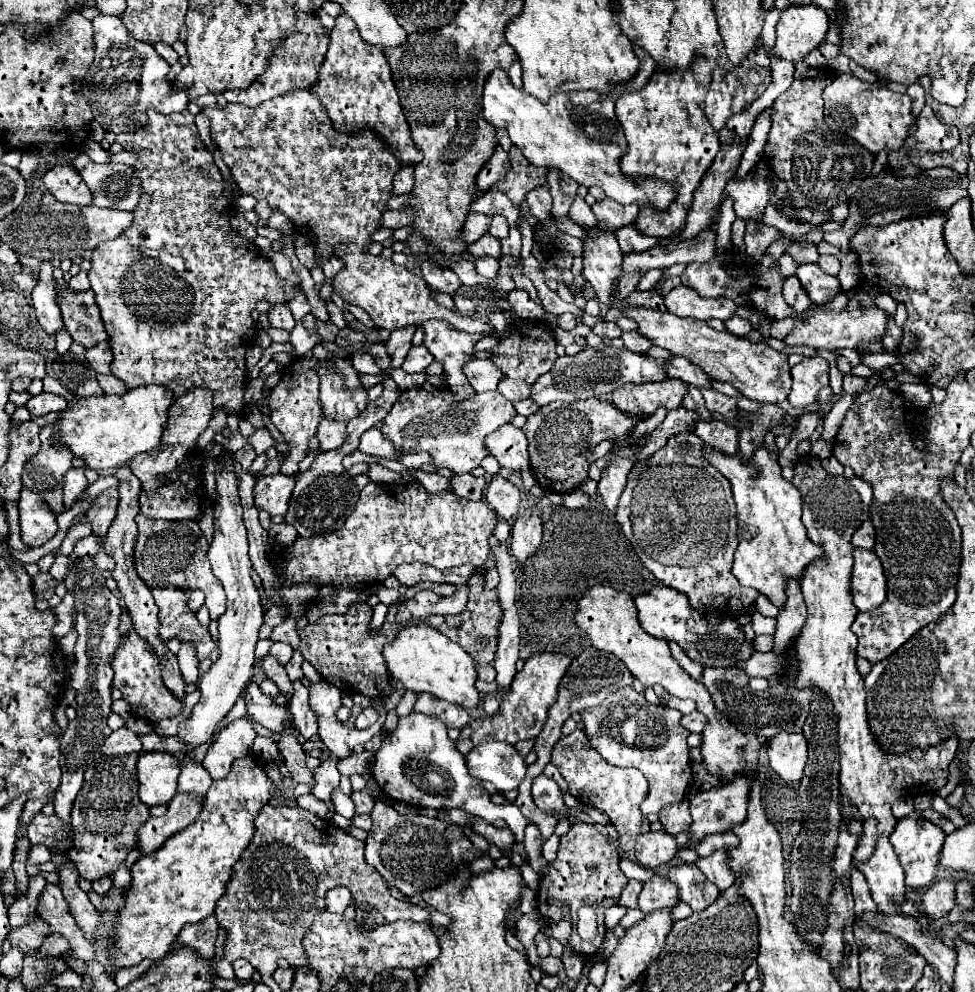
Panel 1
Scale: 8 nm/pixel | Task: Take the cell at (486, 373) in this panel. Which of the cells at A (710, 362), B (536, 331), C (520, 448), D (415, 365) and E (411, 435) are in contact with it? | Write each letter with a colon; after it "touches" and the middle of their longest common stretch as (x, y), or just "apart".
A: apart
B: touches (498, 368)
C: apart
D: apart
E: touches (485, 391)

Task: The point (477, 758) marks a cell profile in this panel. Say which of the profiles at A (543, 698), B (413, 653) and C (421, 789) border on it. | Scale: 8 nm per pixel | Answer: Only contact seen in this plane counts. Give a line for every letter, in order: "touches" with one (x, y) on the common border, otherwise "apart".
A: touches (490, 740)
B: apart
C: touches (469, 771)

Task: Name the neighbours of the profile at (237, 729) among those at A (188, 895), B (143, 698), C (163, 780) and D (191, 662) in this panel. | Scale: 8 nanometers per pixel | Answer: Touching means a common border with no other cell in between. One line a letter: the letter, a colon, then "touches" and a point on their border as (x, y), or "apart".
A: touches (231, 766)
B: apart
C: apart
D: apart

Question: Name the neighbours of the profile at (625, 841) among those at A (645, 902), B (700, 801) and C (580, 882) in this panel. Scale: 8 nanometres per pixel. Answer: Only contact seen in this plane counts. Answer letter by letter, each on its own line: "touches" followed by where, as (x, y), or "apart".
A: apart
B: apart
C: touches (617, 848)

